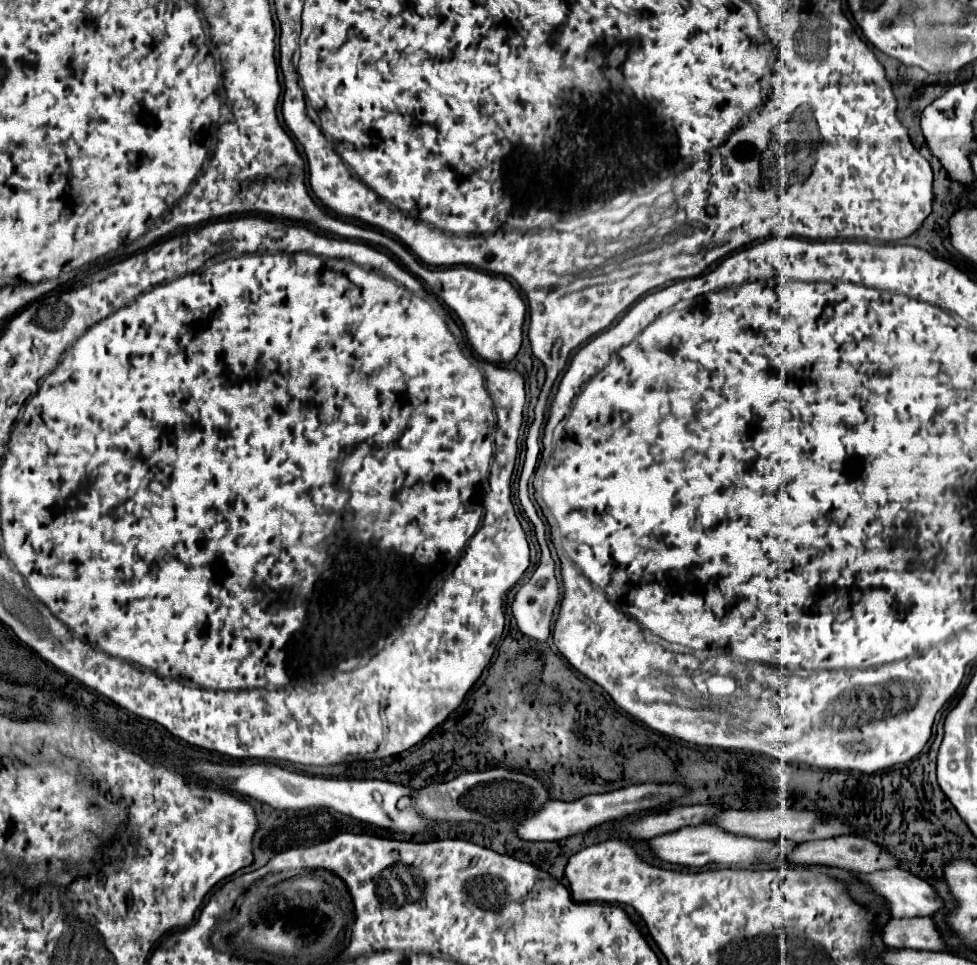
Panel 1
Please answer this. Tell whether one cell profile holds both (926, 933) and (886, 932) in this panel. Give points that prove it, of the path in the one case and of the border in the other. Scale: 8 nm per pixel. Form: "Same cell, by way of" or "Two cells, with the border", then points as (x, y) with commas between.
Same cell, by way of (908, 928)

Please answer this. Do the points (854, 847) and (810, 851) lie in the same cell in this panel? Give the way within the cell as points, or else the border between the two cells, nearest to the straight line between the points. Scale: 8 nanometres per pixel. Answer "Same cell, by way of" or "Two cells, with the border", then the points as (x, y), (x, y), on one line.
Same cell, by way of (833, 847)

